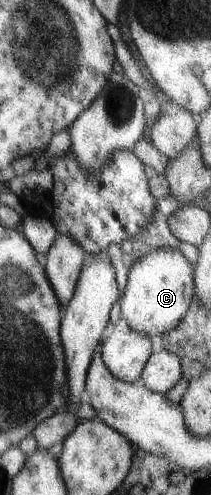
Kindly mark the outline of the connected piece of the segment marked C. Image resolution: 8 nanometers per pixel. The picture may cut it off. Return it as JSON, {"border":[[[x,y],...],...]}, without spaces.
{"border":[[[151,250],[128,265],[124,295],[119,298],[121,316],[130,329],[148,338],[162,336],[181,322],[195,296],[194,265],[178,250]]]}

